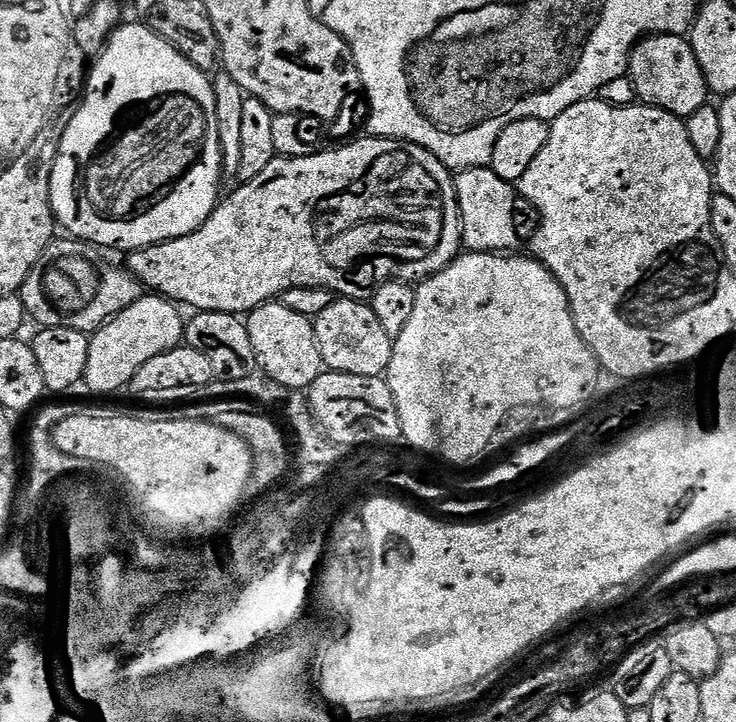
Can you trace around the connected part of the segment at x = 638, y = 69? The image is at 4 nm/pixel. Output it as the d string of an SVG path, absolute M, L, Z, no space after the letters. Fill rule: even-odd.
M645 36L628 59L628 75L634 82L637 97L650 108L661 108L686 118L703 104L709 103L708 83L698 66L691 43L684 36Z

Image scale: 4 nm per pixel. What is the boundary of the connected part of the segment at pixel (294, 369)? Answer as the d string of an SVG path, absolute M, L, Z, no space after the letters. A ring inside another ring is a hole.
M269 302L247 313L246 323L259 371L274 378L274 382L307 390L326 370L318 350L316 325L309 317L298 314L298 310L290 310L290 306L282 302Z

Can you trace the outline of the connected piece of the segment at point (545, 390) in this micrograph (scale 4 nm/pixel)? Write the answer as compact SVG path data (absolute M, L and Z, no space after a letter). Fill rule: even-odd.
M465 251L457 256L450 266L415 285L414 311L410 322L406 322L406 330L402 330L402 334L395 337L386 379L390 394L394 394L403 443L408 443L417 453L423 448L432 448L432 452L444 452L448 460L468 460L468 456L476 456L476 452L484 448L488 436L492 436L492 428L500 424L500 416L504 416L504 412L508 412L512 404L536 404L539 400L544 400L544 404L576 404L576 400L584 400L584 396L590 396L590 392L594 390L600 363L574 326L570 302L564 293L564 287L539 260L528 254L516 255L520 254Z

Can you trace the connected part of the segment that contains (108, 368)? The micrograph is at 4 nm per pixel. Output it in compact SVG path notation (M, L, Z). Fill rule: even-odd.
M144 294L138 302L126 306L122 314L107 320L101 328L91 333L88 345L90 354L86 358L83 387L92 392L116 392L127 389L128 383L142 370L150 358L166 354L181 347L186 327L185 317L180 317L181 309L167 296Z

